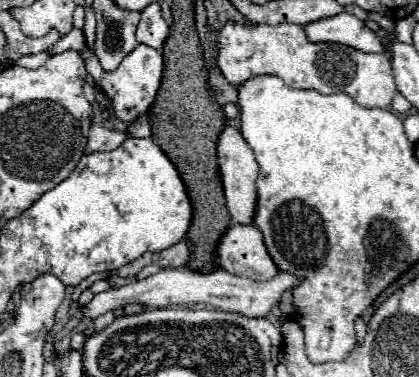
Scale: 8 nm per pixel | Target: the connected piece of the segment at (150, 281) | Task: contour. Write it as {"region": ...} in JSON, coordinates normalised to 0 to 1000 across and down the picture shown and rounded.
{"region":[[[387,711],[377,727],[353,732],[348,743],[320,743],[315,753],[296,753],[253,775],[239,775],[220,790],[215,806],[196,817],[200,838],[210,844],[234,844],[263,822],[282,822],[310,801],[339,806],[348,817],[396,817],[396,812],[430,812],[430,806],[496,806],[525,822],[544,828],[573,828],[582,838],[611,844],[611,838],[640,838],[649,812],[668,801],[673,780],[683,769],[697,769],[716,753],[721,743],[702,727],[668,721],[659,737],[616,748],[601,737],[582,732],[558,732],[539,716],[511,716],[506,727],[468,727],[463,716],[449,711]]]}

